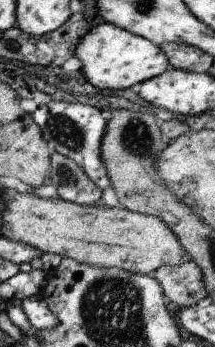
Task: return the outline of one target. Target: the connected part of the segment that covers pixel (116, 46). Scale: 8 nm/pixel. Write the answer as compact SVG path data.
M106 22L96 24L93 28L90 27L81 37L81 40L79 37L79 42L75 47L75 56L83 63L79 72L82 73L81 79L84 83L91 83L98 89L114 89L114 91L126 89L136 85L136 83L149 80L164 73L170 67L166 54L156 43Z

